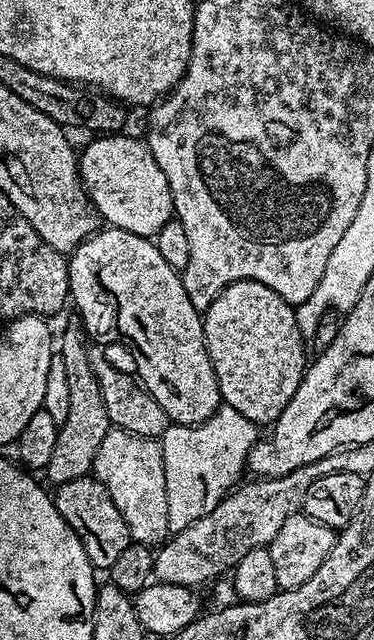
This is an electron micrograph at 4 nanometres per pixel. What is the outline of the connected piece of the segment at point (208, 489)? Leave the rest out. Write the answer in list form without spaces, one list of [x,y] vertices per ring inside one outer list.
[[[220,405],[209,420],[196,426],[168,425],[161,439],[165,460],[165,496],[169,504],[169,531],[193,525],[197,516],[207,514],[244,477],[247,453],[255,447],[257,427],[241,412]]]

